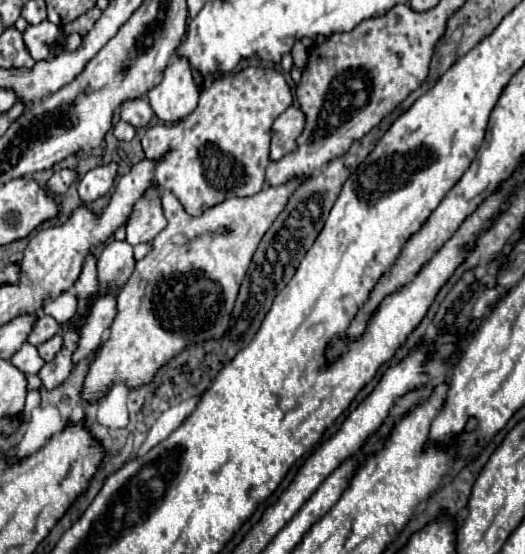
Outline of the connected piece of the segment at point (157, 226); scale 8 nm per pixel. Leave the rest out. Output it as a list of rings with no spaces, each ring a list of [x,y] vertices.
[[[154,182],[134,204],[134,210],[126,222],[126,242],[132,246],[152,242],[162,228],[166,228],[166,218],[160,206],[160,192]]]

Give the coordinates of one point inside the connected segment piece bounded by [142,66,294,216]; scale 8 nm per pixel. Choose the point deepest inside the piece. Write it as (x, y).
(221, 150)

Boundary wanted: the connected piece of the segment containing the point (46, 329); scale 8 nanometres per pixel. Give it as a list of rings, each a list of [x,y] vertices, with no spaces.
[[[38,312],[38,322],[34,324],[34,330],[32,330],[32,334],[28,336],[28,342],[34,344],[34,346],[38,346],[38,344],[50,340],[50,338],[52,338],[54,334],[58,334],[60,330],[62,330],[62,326],[60,326],[52,316]]]

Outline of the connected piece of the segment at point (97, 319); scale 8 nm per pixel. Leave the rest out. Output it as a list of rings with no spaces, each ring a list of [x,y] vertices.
[[[106,292],[106,296],[100,296],[94,302],[86,324],[82,326],[82,338],[78,342],[78,348],[76,348],[76,352],[72,356],[74,364],[78,360],[86,358],[104,340],[104,332],[108,332],[110,324],[114,322],[114,316],[118,312],[118,308],[116,308],[116,296],[118,294],[114,294],[114,292]]]

